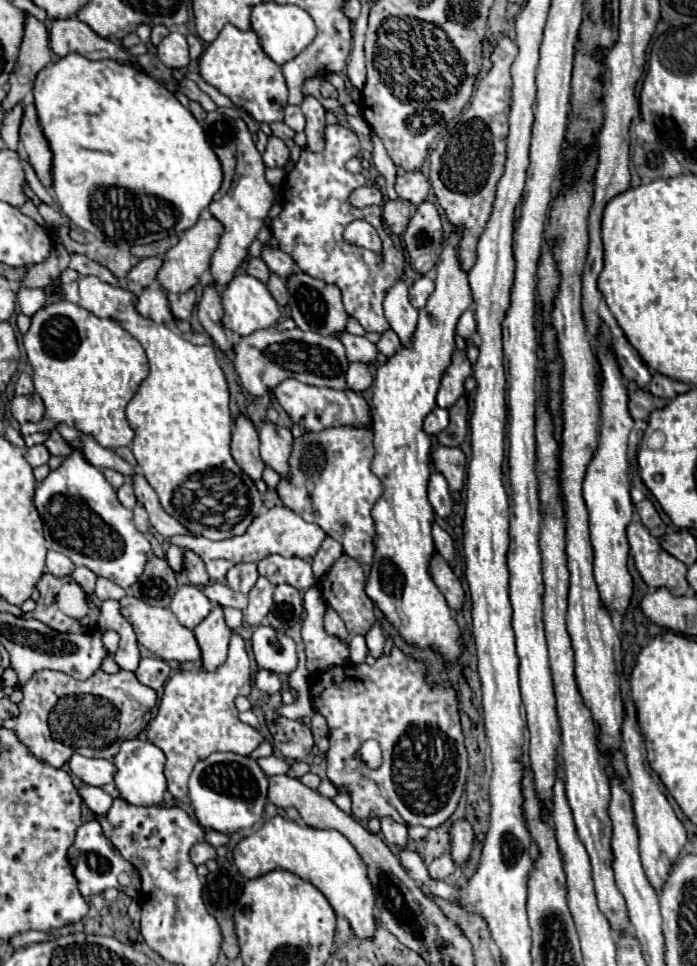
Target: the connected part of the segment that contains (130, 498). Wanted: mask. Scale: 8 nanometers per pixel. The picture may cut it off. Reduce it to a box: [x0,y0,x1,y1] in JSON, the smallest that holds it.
[118,480,136,510]

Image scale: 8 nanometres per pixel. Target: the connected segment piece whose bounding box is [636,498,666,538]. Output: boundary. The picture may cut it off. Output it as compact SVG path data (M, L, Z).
M644 498L642 502L638 502L638 504L636 504L636 512L640 514L642 524L650 530L652 536L660 538L660 536L666 532L666 526L664 526L662 518L658 516L658 512L656 512L656 508L654 508L654 504L652 504L650 500Z

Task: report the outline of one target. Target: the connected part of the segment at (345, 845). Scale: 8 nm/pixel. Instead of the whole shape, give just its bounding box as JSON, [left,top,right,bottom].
[234,816,374,938]

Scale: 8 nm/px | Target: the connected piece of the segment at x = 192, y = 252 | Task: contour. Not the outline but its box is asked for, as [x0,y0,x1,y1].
[158,218,224,292]

